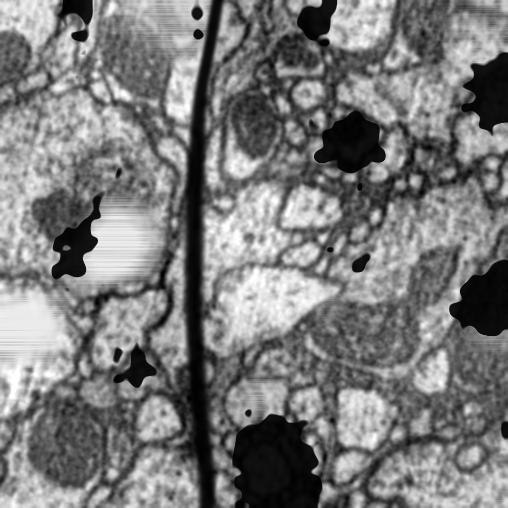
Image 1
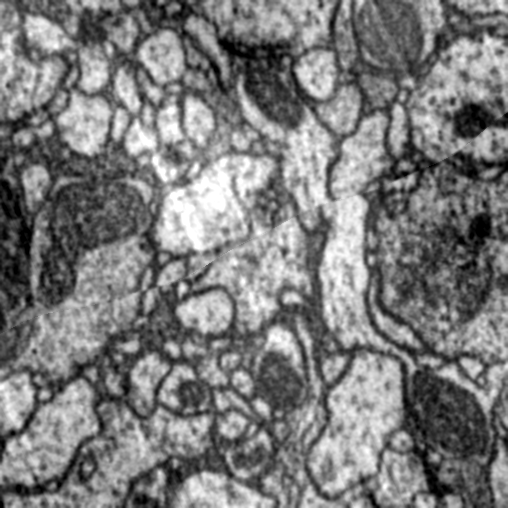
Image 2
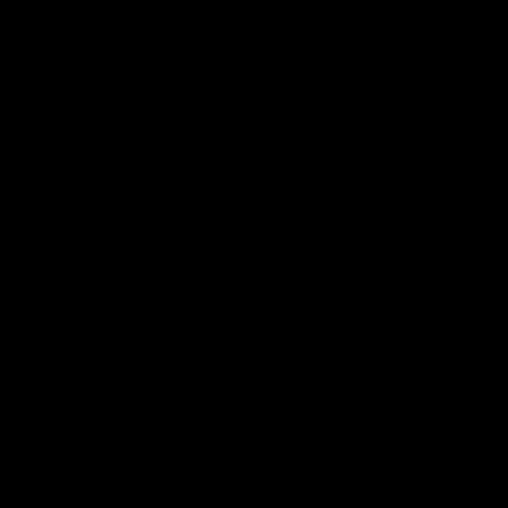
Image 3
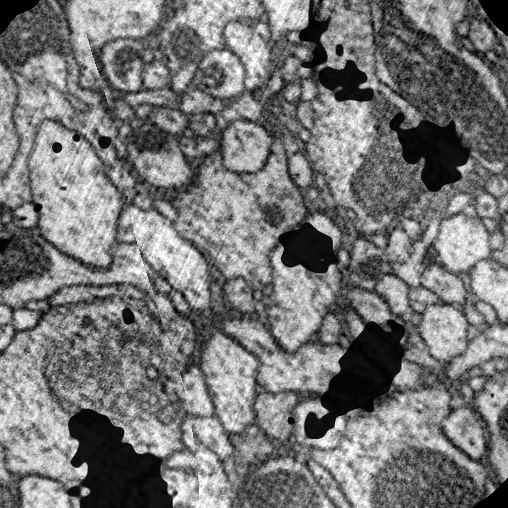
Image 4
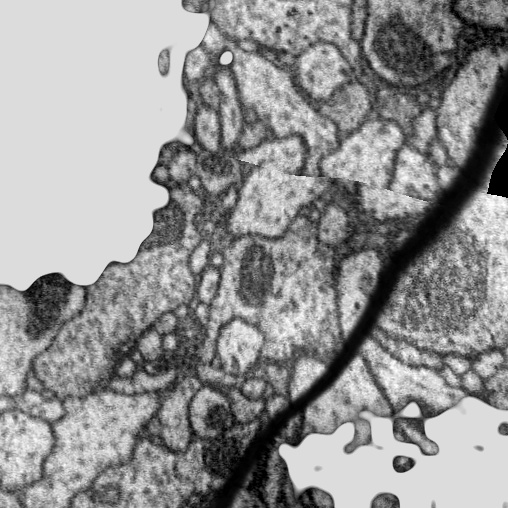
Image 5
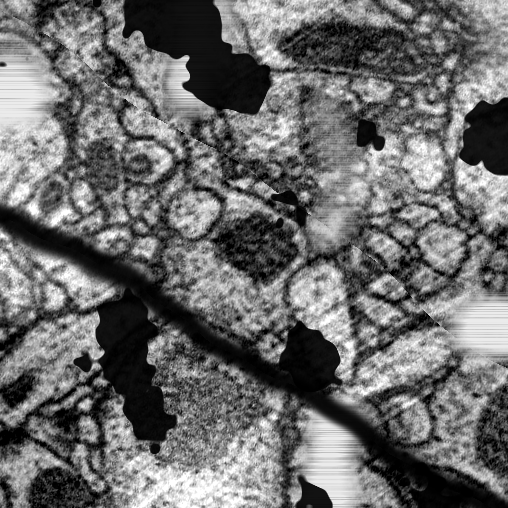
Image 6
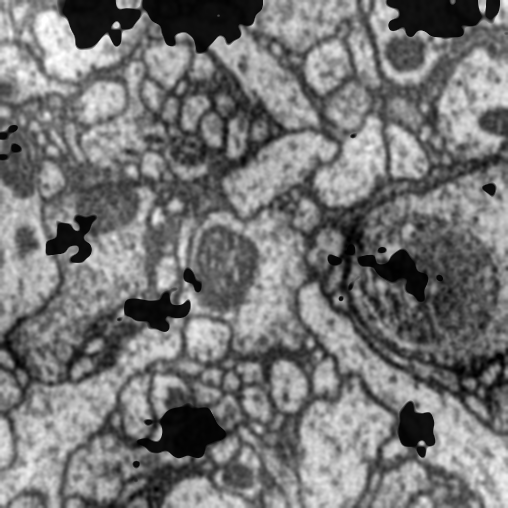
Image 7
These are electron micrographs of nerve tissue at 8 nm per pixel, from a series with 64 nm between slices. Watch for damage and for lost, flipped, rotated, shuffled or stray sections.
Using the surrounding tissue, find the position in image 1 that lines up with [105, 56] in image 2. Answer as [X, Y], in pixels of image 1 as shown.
[328, 484]

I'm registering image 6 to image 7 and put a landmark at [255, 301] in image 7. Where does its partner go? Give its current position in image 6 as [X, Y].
[209, 272]

